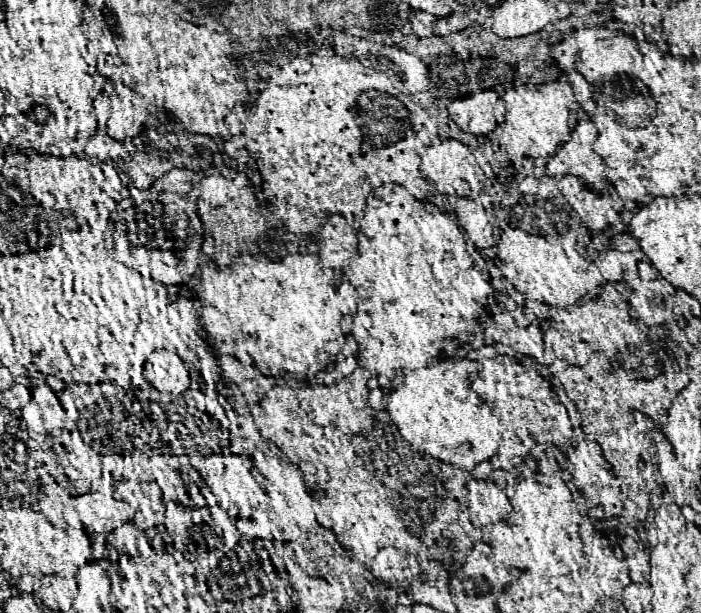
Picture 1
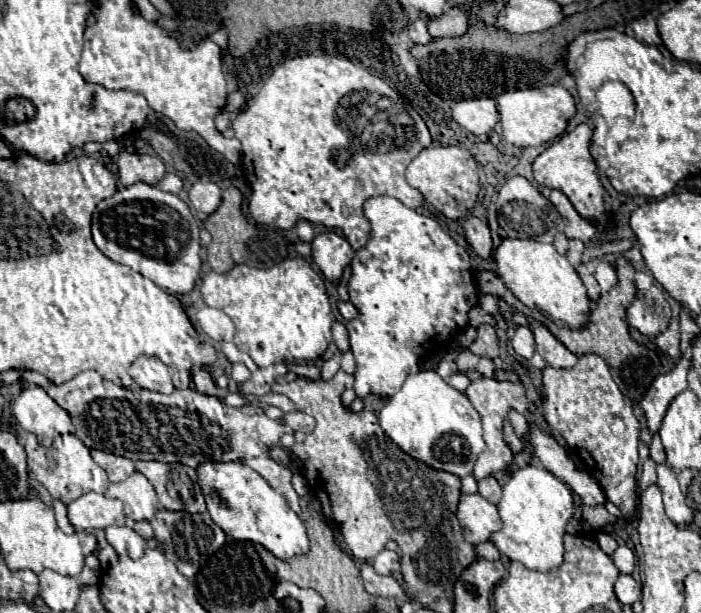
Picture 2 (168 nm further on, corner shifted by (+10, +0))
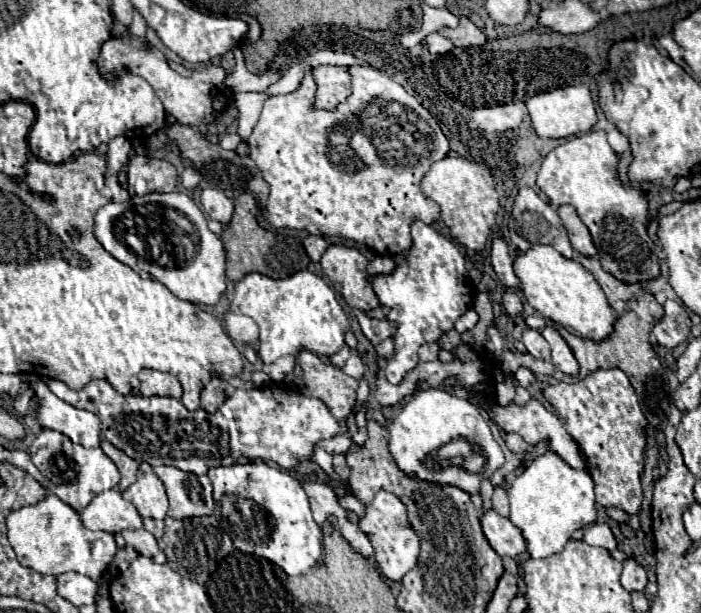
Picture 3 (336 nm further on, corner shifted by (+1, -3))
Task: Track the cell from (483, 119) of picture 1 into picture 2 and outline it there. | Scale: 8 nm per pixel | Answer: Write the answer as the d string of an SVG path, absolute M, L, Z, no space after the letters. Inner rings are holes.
M492 98L462 100L452 108L454 120L474 134L488 134L500 120L496 102Z

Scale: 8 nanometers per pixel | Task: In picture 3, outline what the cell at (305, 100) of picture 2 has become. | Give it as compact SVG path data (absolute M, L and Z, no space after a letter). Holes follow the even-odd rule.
M361 65L347 67L347 73L351 75L351 95L333 111L313 105L317 93L313 67L305 71L299 89L265 101L259 123L247 139L251 147L249 157L269 183L263 217L273 227L305 229L311 235L353 239L365 243L379 255L397 255L411 247L409 223L413 219L433 223L439 217L439 205L421 193L419 183L425 171L449 153L449 143L431 113L391 77Z

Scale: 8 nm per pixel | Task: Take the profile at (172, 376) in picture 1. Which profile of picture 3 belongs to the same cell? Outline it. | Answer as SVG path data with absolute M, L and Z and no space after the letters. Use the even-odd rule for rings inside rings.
M143 369L139 373L141 381L141 395L151 397L151 395L167 395L181 399L181 383L177 381L175 375L155 371L155 369Z

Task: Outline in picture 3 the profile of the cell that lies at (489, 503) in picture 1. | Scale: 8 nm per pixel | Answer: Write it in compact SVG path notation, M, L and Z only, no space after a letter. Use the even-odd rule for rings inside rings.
M487 509L481 513L481 527L483 527L485 539L495 549L497 555L517 557L519 553L525 551L525 543L517 527L513 527L507 517L501 517L493 509Z

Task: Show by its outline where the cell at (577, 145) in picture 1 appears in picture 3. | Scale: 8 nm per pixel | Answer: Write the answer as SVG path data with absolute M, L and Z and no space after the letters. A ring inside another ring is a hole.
M589 131L553 149L539 169L539 189L553 205L569 203L589 227L605 271L625 283L643 283L659 275L659 245L647 237L647 201L637 189L625 189L617 179L617 157L605 139L605 131ZM611 225L611 235L605 235Z

